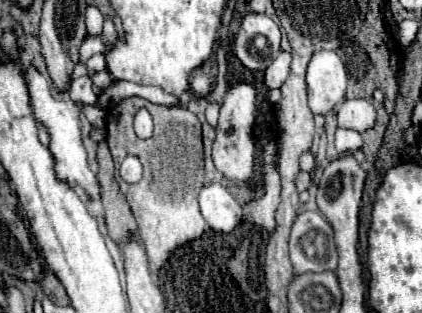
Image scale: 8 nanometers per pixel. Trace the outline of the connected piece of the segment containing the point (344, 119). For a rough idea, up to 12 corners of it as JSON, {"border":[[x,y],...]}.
{"border":[[347,99],[337,111],[343,129],[365,133],[377,113],[367,99]]}

